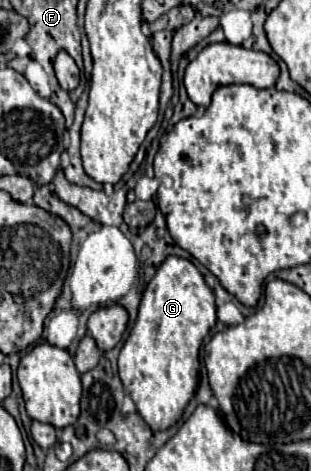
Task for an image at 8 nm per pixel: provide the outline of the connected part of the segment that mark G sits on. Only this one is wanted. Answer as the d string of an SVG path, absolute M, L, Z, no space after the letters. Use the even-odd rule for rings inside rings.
M168 256L144 290L136 324L118 358L120 380L152 430L168 430L182 418L198 386L200 344L214 324L214 292L206 286L200 270L186 258Z

